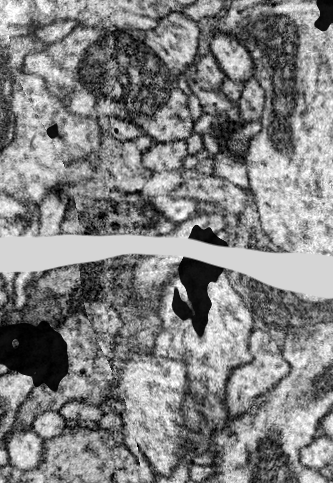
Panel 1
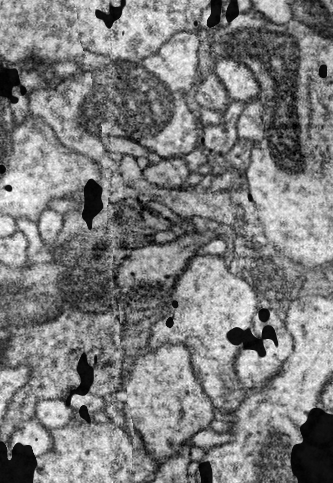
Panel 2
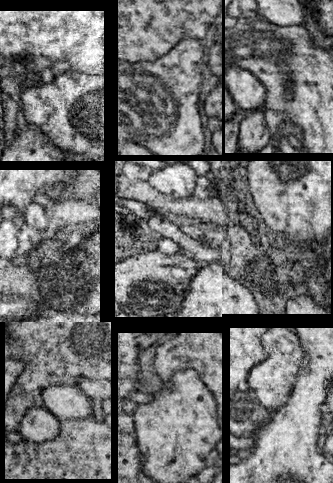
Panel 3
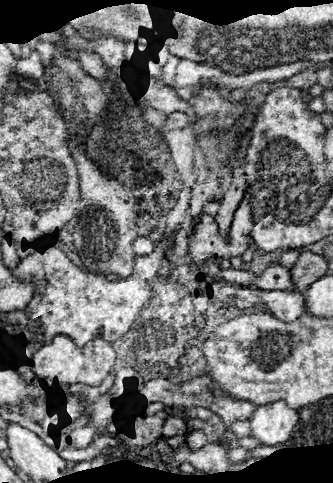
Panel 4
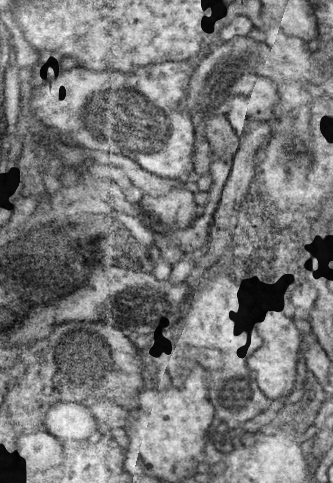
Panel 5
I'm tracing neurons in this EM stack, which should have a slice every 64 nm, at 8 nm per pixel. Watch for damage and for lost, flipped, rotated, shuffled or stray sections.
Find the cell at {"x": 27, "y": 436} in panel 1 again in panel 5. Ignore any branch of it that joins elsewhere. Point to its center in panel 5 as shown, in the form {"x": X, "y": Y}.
{"x": 39, "y": 452}

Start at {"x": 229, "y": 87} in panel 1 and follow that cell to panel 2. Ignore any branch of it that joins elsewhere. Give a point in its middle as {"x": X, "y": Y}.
{"x": 219, "y": 138}

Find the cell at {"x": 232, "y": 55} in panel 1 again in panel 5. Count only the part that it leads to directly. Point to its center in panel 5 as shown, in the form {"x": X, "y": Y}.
{"x": 259, "y": 97}

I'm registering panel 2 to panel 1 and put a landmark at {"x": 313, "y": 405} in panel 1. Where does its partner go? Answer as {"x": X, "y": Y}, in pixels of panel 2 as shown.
{"x": 316, "y": 381}

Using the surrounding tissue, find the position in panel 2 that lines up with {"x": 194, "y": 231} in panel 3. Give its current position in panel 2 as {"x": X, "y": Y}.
{"x": 189, "y": 225}

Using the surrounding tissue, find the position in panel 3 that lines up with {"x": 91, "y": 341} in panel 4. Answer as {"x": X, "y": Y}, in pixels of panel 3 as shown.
{"x": 262, "y": 347}

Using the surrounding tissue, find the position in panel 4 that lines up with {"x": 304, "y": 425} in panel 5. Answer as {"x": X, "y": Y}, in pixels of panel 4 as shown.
{"x": 7, "y": 402}

